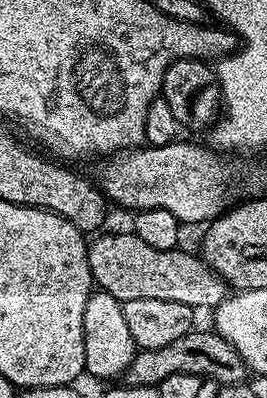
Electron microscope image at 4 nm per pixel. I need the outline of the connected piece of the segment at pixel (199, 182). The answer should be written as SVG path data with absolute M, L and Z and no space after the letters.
M178 140L169 143L168 146L142 144L132 150L120 151L102 161L105 163L101 166L100 188L110 203L118 202L119 205L126 206L129 212L163 208L183 224L189 224L189 222L208 224L226 209L225 201L229 198L231 170L216 149L205 146L196 146L193 142Z

